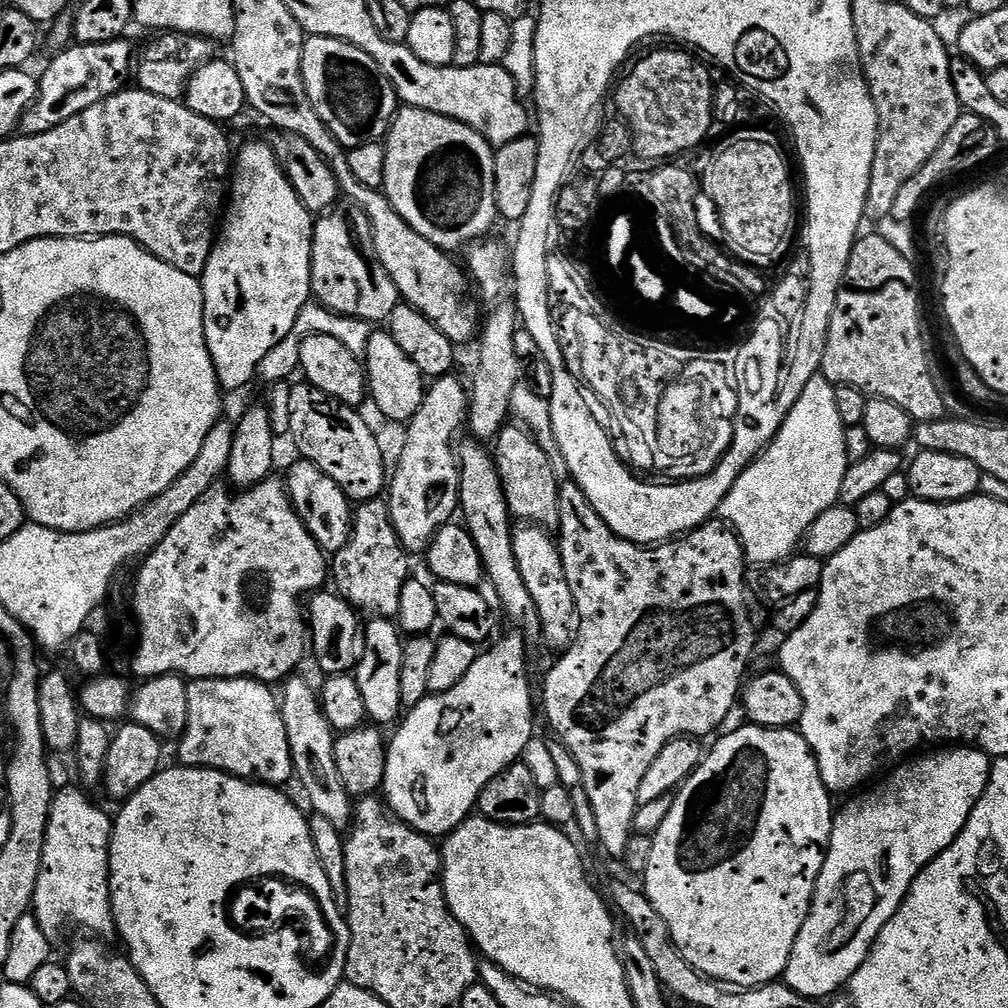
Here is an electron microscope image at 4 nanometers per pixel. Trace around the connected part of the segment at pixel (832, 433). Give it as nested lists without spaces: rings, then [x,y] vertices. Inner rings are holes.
[[[817,374],[806,382],[806,390],[794,402],[786,422],[778,430],[768,447],[749,468],[734,482],[730,494],[722,502],[719,519],[736,533],[744,548],[744,558],[749,565],[763,566],[779,564],[788,559],[801,547],[804,535],[810,530],[814,518],[826,510],[837,507],[842,478],[846,474],[849,462],[846,458],[846,438],[844,423],[838,418],[838,409],[834,394],[837,385],[830,383],[823,374]]]

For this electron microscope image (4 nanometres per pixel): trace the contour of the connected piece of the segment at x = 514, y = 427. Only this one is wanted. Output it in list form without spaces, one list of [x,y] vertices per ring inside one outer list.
[[[516,422],[501,428],[494,441],[494,463],[506,494],[509,513],[524,524],[537,524],[545,530],[559,529],[558,494],[561,481],[554,478],[550,458],[532,433]]]

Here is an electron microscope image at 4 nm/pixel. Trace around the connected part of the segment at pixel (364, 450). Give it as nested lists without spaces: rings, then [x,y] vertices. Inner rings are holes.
[[[307,382],[293,383],[290,394],[290,440],[296,443],[299,455],[308,460],[318,470],[322,470],[347,494],[353,502],[375,500],[385,491],[386,472],[384,476],[384,452],[380,449],[380,440],[372,433],[372,428],[359,415],[355,408],[347,408],[337,400],[331,400],[326,394],[322,394]]]

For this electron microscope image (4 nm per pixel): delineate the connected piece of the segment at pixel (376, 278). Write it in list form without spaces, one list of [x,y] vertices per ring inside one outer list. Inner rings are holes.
[[[341,203],[315,221],[312,230],[312,296],[315,303],[337,312],[339,316],[353,316],[369,322],[387,321],[394,306],[401,303],[400,292],[394,286],[390,274],[386,274],[386,266],[382,266],[376,257],[370,218],[366,218],[357,204]]]

